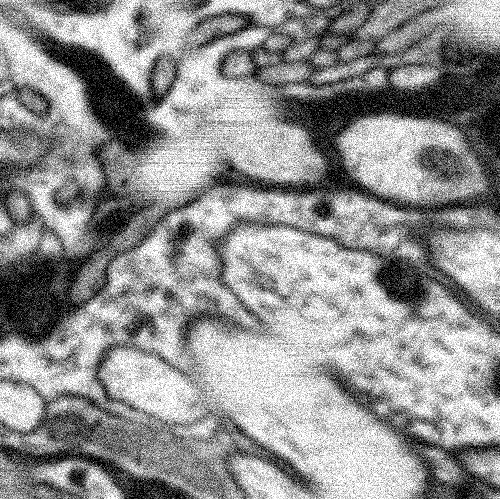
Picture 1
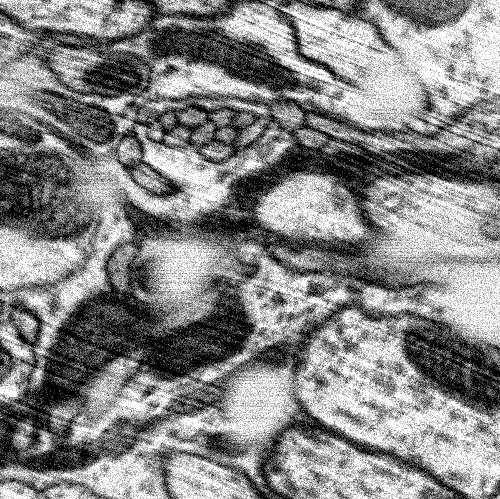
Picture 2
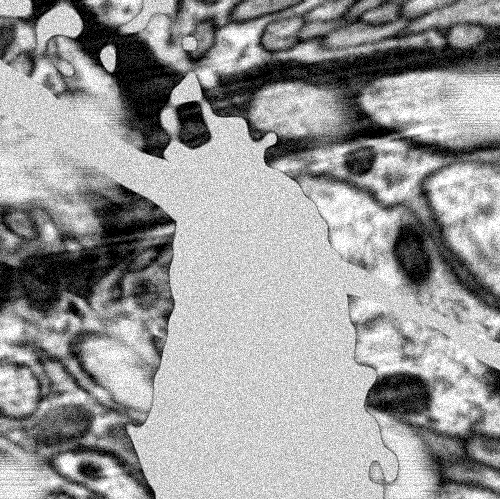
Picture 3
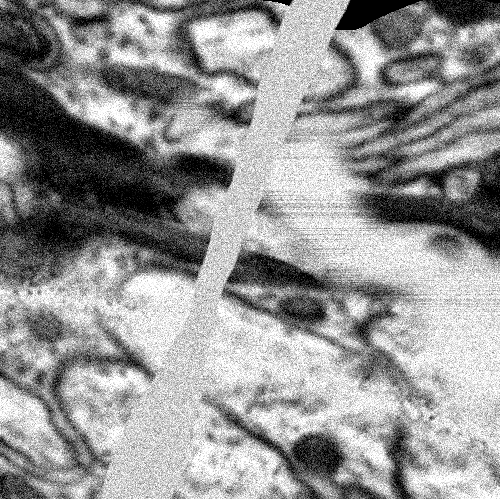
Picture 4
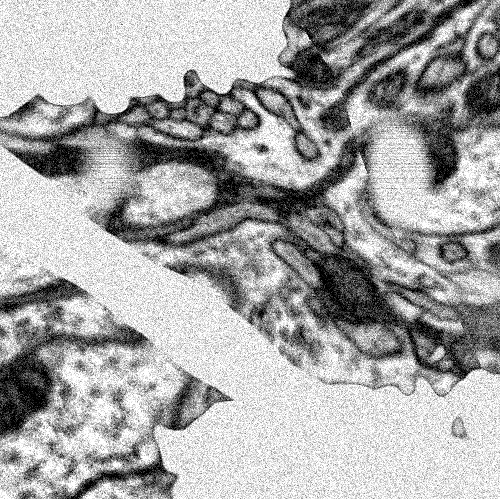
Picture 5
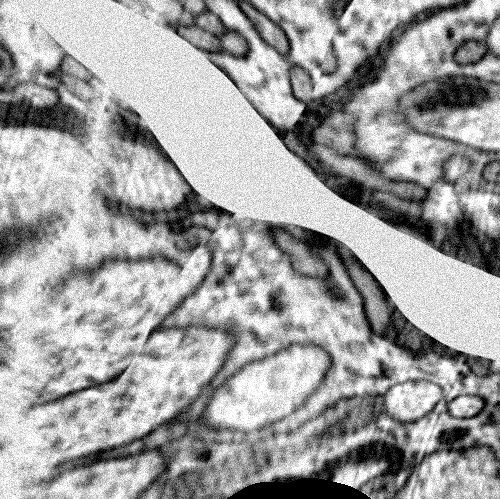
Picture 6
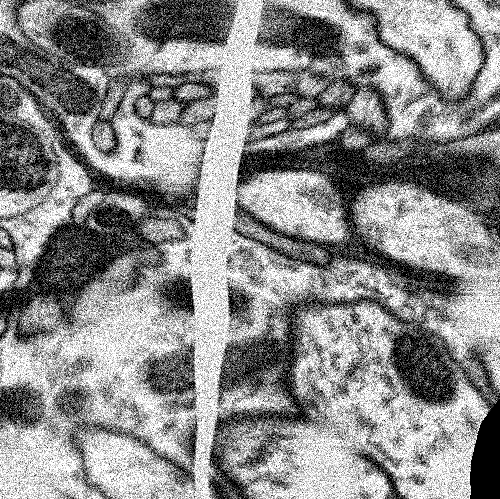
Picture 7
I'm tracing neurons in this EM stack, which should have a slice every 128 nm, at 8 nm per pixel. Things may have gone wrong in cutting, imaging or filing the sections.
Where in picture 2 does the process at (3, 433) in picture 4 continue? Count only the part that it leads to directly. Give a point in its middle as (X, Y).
(221, 496)

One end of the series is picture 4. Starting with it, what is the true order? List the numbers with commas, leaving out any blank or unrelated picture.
4, 3, 1, 6, 5, 7, 2

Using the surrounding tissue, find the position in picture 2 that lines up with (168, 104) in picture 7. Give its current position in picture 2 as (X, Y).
(181, 124)

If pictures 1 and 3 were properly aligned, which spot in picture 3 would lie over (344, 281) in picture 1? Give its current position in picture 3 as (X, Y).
(375, 259)

